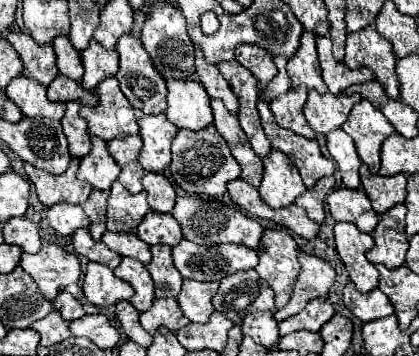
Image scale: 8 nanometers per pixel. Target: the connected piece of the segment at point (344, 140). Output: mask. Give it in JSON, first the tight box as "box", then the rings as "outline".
{"box":[327,129,361,189],"outline":[[[343,129],[331,131],[327,133],[327,149],[337,163],[343,185],[349,189],[357,189],[361,185],[361,179],[359,179],[361,161],[357,157],[355,143],[351,141],[351,137]]]}

